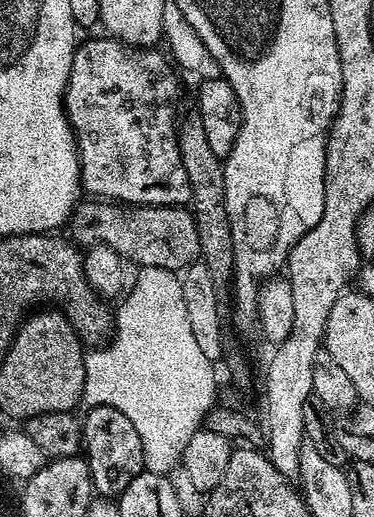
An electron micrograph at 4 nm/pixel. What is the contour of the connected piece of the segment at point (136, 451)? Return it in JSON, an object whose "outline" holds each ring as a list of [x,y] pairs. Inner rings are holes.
{"outline":[[[92,407],[82,416],[83,442],[87,468],[91,471],[91,486],[100,496],[118,497],[133,481],[143,474],[143,446],[137,429],[133,429],[129,417],[112,407]]]}

